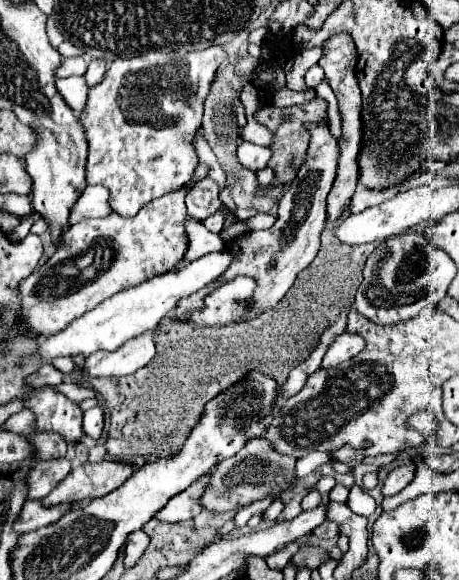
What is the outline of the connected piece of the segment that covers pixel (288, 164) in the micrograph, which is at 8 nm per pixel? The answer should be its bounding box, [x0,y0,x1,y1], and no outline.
[255,97,329,185]

